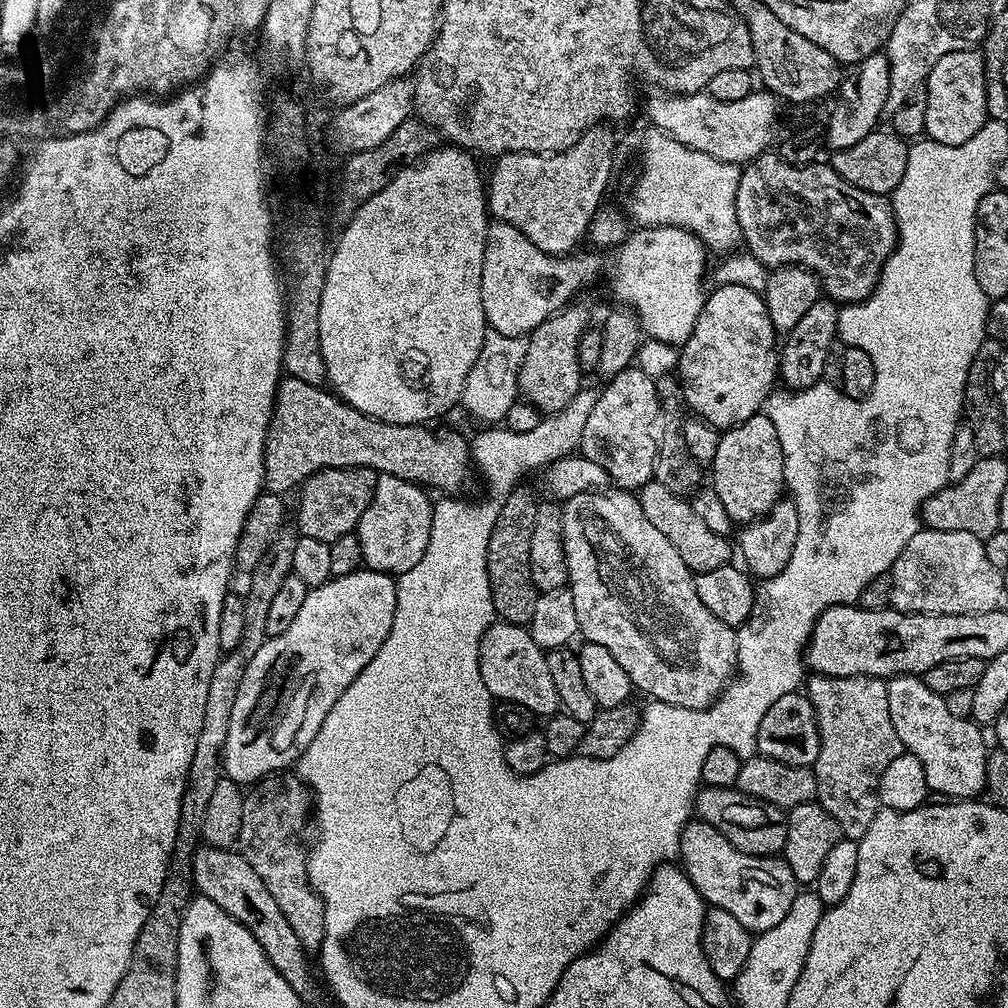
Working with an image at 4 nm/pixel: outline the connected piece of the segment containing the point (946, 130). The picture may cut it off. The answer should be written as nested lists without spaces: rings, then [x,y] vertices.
[[[967,48],[954,54],[946,54],[946,58],[938,58],[930,70],[926,83],[926,126],[924,136],[929,140],[946,146],[962,146],[962,142],[970,142],[978,130],[988,121],[986,110],[986,74],[984,73],[984,57],[979,51]]]

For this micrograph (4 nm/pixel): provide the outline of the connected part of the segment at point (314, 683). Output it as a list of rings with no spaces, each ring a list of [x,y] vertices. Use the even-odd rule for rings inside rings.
[[[364,566],[360,571],[345,576],[334,576],[324,584],[316,588],[309,588],[306,594],[306,602],[302,602],[302,610],[298,610],[298,615],[294,617],[294,622],[290,622],[290,627],[280,636],[273,636],[265,639],[264,645],[254,654],[254,658],[246,666],[246,674],[242,674],[242,682],[238,686],[238,702],[234,702],[234,714],[230,714],[230,737],[240,736],[240,748],[244,751],[244,780],[245,785],[251,786],[257,780],[262,780],[266,776],[279,773],[287,764],[295,765],[310,746],[314,734],[322,730],[322,722],[326,722],[326,714],[330,714],[330,706],[342,698],[346,686],[370,666],[370,658],[378,654],[382,642],[386,642],[386,634],[390,634],[390,626],[394,622],[394,610],[396,609],[396,580],[387,572],[373,572],[371,568]]]

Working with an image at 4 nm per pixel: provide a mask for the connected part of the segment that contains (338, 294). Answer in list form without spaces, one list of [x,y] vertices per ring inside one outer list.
[[[437,146],[432,151],[421,156],[419,160],[401,167],[399,171],[393,175],[392,179],[382,190],[378,190],[378,194],[374,194],[374,198],[370,198],[362,205],[361,208],[352,215],[352,219],[343,225],[344,233],[340,236],[340,241],[336,244],[336,249],[331,249],[328,256],[328,269],[324,275],[324,289],[322,290],[322,298],[320,299],[320,313],[318,314],[318,338],[322,346],[322,358],[324,359],[324,371],[327,379],[332,380],[331,387],[337,396],[344,403],[354,406],[354,410],[362,410],[362,414],[370,414],[370,418],[378,418],[382,422],[394,422],[395,424],[423,424],[436,422],[439,416],[444,416],[452,407],[460,404],[460,395],[466,386],[466,378],[470,374],[470,366],[474,366],[474,362],[478,358],[478,354],[482,350],[482,342],[484,341],[484,333],[486,331],[486,321],[484,319],[484,311],[482,310],[482,262],[484,261],[484,251],[486,250],[486,234],[488,233],[488,225],[490,223],[490,213],[488,210],[488,197],[486,195],[485,177],[480,177],[480,168],[475,164],[473,153],[455,146]]]

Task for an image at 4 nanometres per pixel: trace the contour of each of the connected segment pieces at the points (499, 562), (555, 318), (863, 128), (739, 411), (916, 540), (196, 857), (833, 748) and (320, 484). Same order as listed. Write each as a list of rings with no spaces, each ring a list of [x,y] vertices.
[[[524,486],[513,488],[500,507],[494,530],[488,539],[486,570],[490,594],[497,617],[505,624],[527,626],[530,618],[534,618],[534,602],[538,593],[530,578],[530,538],[534,535],[534,510],[537,503],[537,497],[532,497]]]
[[[573,302],[560,312],[554,313],[542,326],[528,333],[526,339],[526,358],[522,358],[520,367],[519,395],[525,401],[539,409],[541,413],[551,414],[560,412],[574,394],[578,394],[582,387],[582,373],[578,362],[578,338],[582,338],[585,328],[589,327],[588,312]]]
[[[883,51],[862,58],[857,64],[851,65],[843,73],[839,89],[835,93],[836,105],[828,116],[828,129],[822,132],[822,140],[829,144],[832,152],[838,152],[846,147],[855,146],[862,138],[877,131],[880,116],[885,113],[884,106],[890,90],[890,66],[887,55]]]
[[[722,284],[712,289],[704,297],[704,305],[698,314],[698,322],[694,322],[694,330],[690,334],[688,341],[679,349],[678,363],[678,379],[682,390],[684,391],[684,403],[690,409],[693,417],[705,420],[710,426],[719,428],[733,428],[742,422],[746,422],[746,418],[757,415],[767,405],[769,396],[774,391],[774,385],[777,383],[778,373],[780,371],[780,353],[778,351],[778,334],[774,330],[774,326],[770,322],[770,314],[764,305],[764,297],[761,293],[750,290],[741,284]]]
[[[924,528],[906,542],[906,550],[892,563],[892,602],[897,612],[921,612],[927,616],[982,614],[1001,607],[1004,576],[986,559],[984,541],[974,534]]]
[[[208,845],[197,847],[192,856],[193,887],[201,896],[208,897],[212,902],[226,910],[228,914],[245,925],[254,938],[262,946],[271,964],[286,982],[290,983],[294,992],[302,998],[306,1006],[312,1006],[320,996],[321,985],[312,976],[305,949],[298,941],[294,928],[278,907],[278,902],[267,890],[265,882],[255,873],[254,868],[246,862],[243,855],[233,849],[216,848]]]
[[[812,674],[806,680],[806,694],[814,706],[816,725],[820,735],[816,773],[816,800],[840,824],[841,833],[847,839],[859,842],[870,830],[876,813],[882,807],[880,784],[885,783],[884,771],[894,758],[904,751],[904,744],[890,722],[890,701],[886,698],[887,683],[878,676],[822,676]]]
[[[323,468],[305,480],[299,489],[300,536],[318,538],[318,542],[333,544],[342,534],[355,532],[366,506],[374,498],[378,473],[372,468]]]

